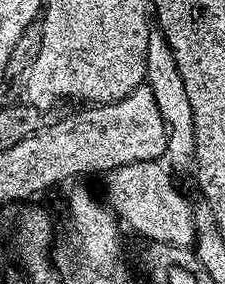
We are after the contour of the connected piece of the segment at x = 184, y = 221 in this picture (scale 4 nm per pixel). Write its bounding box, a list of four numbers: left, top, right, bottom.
[104,157,194,247]

